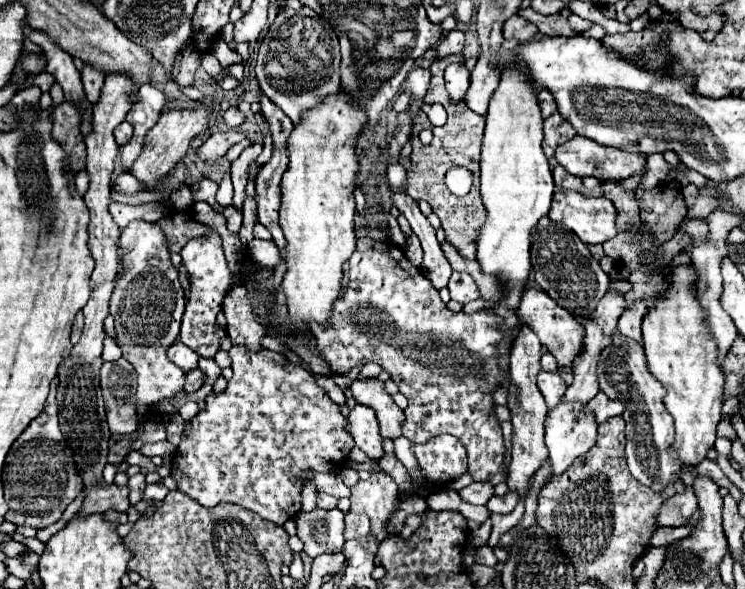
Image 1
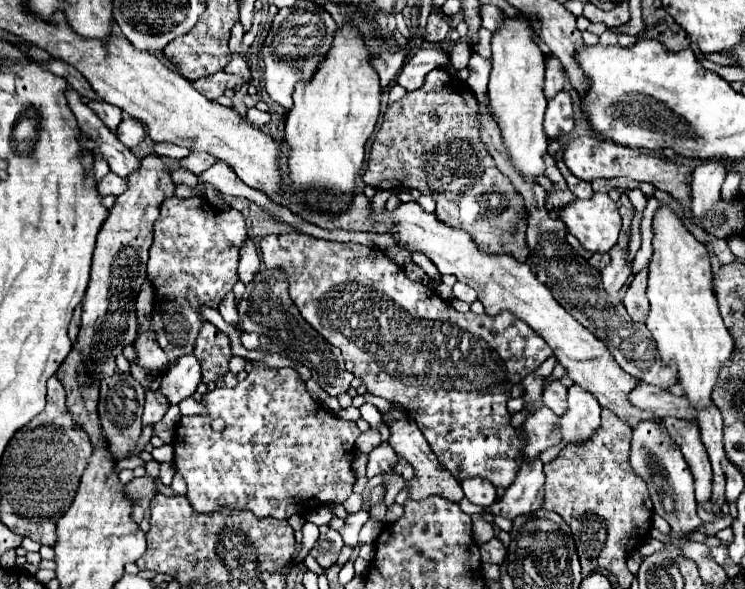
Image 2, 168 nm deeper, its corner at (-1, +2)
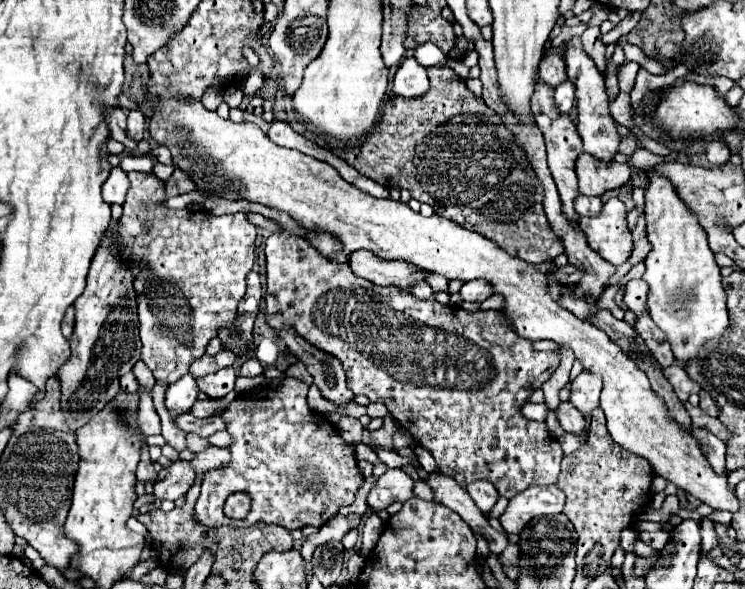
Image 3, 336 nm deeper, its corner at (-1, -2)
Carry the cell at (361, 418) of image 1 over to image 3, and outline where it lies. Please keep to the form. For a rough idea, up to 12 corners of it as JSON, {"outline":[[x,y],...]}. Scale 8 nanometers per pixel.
{"outline":[[386,469],[368,495],[374,511],[404,503],[414,481],[402,469]]}

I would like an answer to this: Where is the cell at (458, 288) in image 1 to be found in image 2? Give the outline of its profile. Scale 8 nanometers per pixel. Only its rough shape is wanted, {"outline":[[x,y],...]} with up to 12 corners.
{"outline":[[464,283],[454,285],[454,297],[464,303],[476,301],[476,291]]}

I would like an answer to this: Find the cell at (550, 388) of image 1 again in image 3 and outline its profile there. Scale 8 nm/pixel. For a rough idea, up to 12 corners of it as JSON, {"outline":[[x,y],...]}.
{"outline":[[562,401],[556,417],[564,431],[580,433],[586,425],[584,417]]}

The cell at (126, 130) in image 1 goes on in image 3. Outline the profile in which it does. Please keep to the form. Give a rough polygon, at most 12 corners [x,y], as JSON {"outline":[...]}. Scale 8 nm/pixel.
{"outline":[[134,109],[128,113],[126,135],[142,141],[146,117]]}

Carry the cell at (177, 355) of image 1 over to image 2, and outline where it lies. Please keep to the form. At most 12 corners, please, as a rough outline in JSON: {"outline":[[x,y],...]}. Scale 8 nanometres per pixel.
{"outline":[[184,355],[164,377],[160,391],[172,405],[196,393],[202,373],[194,355]]}

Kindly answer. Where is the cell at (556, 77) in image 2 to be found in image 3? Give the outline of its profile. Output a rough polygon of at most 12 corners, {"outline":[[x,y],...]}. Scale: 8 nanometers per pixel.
{"outline":[[560,55],[542,59],[540,81],[552,89],[566,81]]}

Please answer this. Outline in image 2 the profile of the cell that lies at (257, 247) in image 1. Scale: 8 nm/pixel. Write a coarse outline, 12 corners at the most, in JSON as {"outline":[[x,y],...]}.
{"outline":[[260,241],[300,315],[458,481],[510,487],[552,357],[382,251]]}

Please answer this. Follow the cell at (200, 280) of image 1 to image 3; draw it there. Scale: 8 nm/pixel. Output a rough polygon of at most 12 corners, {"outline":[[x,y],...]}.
{"outline":[[236,369],[200,377],[200,391],[222,397],[234,389]]}

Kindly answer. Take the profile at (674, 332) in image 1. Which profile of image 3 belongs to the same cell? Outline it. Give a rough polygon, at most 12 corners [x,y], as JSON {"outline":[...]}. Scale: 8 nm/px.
{"outline":[[648,173],[642,279],[678,365],[728,331],[706,231]]}

